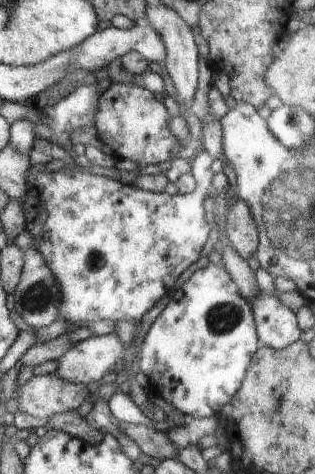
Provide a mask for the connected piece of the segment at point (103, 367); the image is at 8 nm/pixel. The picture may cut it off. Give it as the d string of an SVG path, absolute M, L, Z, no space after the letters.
M117 333L93 335L78 342L57 360L59 367L55 372L62 379L75 384L101 382L121 358L121 352L123 342Z

